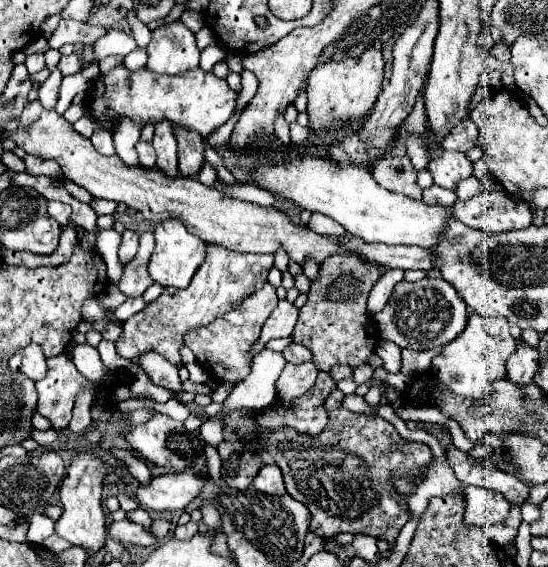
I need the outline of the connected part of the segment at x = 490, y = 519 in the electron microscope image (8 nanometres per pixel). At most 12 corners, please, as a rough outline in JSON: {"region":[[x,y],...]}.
{"region":[[465,486],[465,524],[501,524],[511,510],[505,496]]}

